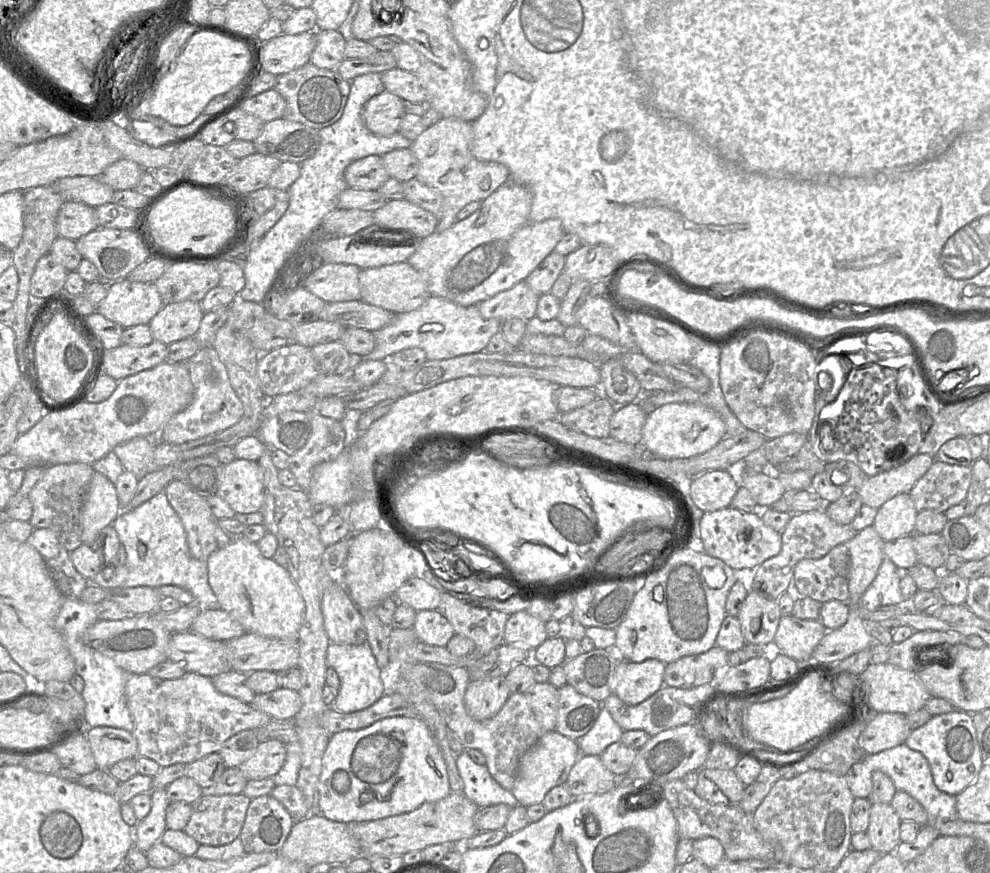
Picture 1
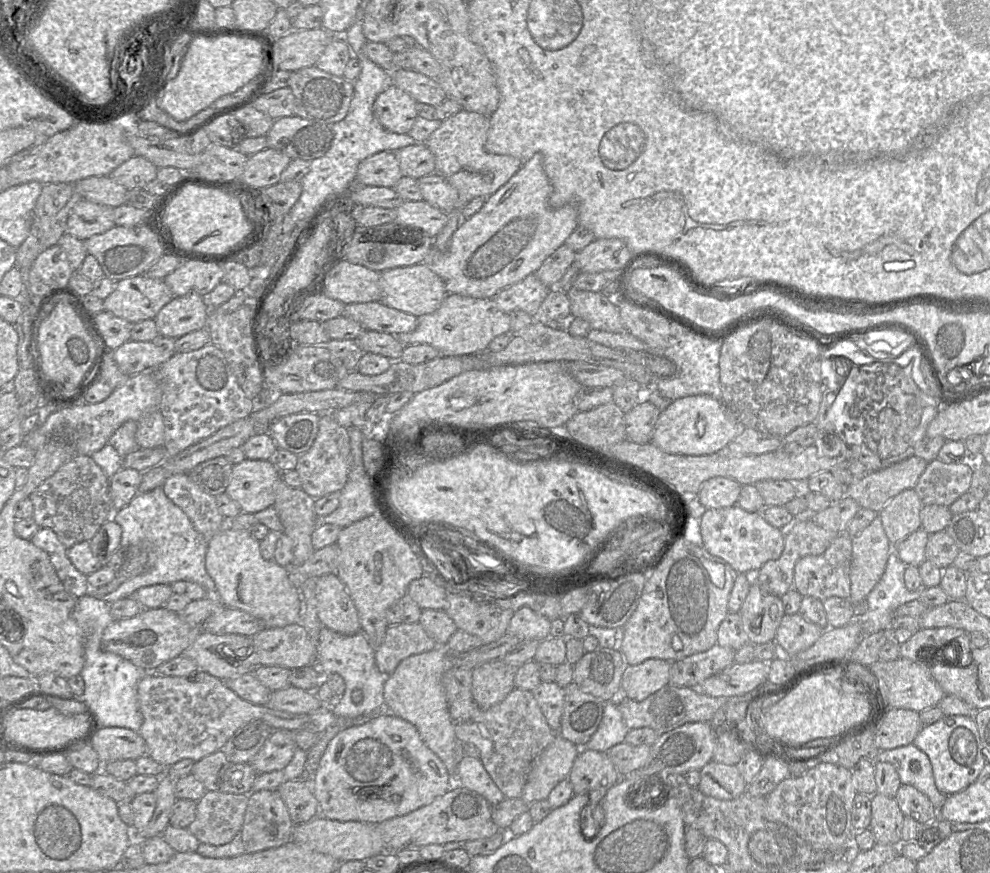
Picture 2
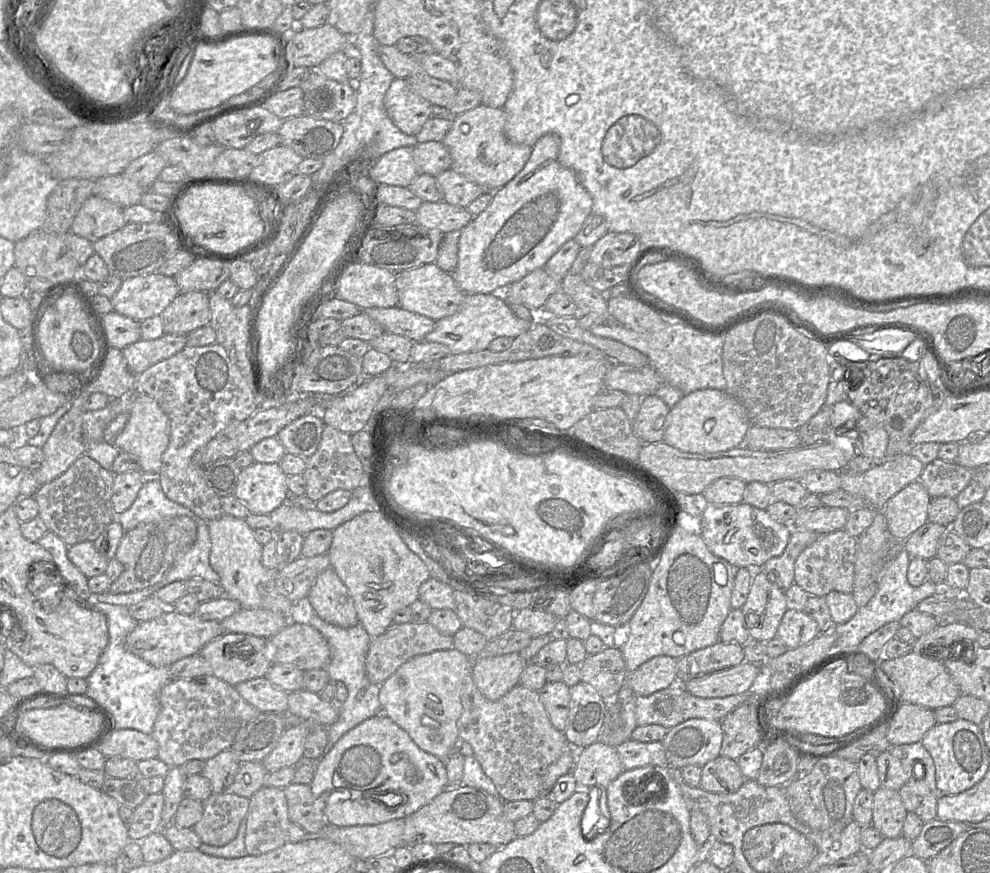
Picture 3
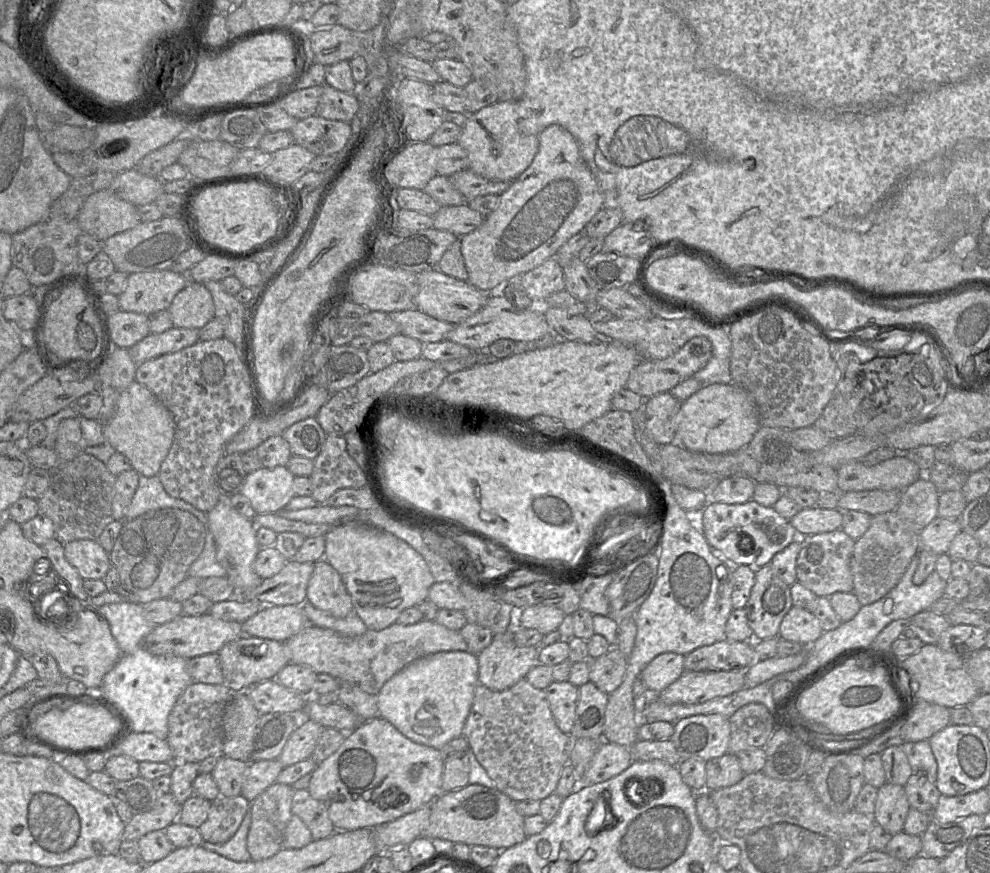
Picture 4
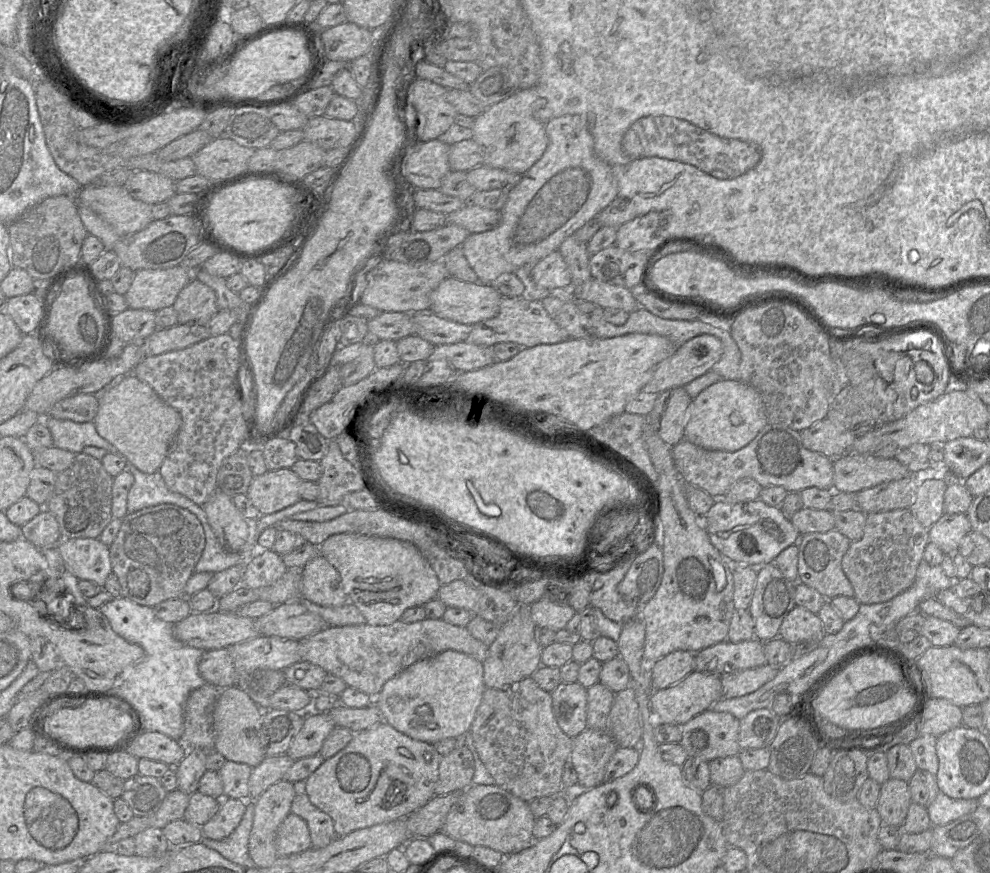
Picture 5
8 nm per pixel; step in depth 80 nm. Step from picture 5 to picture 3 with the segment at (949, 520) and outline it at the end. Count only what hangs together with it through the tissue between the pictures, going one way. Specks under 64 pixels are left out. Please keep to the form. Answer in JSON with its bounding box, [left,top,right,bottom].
[903,521,949,560]

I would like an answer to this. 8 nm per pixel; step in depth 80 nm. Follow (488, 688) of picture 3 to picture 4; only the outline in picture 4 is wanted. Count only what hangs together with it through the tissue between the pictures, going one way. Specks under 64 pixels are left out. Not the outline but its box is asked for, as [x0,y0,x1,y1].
[479,618,538,691]

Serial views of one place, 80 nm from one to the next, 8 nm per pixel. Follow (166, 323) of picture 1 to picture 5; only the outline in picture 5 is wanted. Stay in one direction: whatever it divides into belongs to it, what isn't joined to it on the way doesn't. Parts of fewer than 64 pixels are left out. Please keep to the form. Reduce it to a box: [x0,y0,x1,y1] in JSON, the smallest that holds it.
[173,277,219,324]

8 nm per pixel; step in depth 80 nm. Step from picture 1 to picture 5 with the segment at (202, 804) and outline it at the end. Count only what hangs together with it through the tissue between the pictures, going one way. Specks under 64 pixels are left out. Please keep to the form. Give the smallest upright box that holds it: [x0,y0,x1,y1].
[201,798,246,841]

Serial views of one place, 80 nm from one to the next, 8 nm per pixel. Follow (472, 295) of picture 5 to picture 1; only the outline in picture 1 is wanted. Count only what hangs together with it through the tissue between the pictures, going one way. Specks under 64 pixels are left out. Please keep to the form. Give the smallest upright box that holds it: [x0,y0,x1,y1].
[359,261,430,314]

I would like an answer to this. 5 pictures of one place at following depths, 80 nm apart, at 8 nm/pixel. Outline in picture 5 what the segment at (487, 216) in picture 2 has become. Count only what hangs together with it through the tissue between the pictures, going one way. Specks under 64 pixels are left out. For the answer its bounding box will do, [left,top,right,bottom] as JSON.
[461,116,618,285]

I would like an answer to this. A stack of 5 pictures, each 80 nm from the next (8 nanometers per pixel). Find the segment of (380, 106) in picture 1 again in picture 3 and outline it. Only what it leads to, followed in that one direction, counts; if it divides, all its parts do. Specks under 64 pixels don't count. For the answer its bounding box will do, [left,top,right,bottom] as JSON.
[384,78,432,135]

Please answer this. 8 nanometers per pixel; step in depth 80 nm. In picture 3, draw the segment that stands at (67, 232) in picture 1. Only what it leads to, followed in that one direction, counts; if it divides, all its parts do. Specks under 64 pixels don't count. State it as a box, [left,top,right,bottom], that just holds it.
[70,195,126,243]

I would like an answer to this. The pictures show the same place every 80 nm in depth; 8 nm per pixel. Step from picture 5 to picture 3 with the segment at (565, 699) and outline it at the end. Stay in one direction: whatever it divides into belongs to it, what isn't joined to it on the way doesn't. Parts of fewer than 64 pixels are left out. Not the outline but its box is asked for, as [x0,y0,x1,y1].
[538,681,570,732]

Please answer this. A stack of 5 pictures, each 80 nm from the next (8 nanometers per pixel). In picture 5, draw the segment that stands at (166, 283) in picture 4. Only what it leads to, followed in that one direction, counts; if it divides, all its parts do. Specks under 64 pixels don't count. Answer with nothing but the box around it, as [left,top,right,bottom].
[124,266,193,312]

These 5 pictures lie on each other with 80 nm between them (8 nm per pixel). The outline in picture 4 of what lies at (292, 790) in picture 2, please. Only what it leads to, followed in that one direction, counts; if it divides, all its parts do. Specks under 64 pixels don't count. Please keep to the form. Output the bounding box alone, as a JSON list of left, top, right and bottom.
[291,789,335,840]

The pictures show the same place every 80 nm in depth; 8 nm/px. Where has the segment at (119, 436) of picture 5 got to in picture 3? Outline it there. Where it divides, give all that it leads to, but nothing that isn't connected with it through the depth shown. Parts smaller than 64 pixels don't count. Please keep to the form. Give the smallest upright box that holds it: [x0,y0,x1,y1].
[115,393,170,477]

